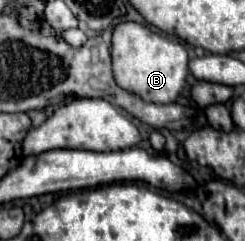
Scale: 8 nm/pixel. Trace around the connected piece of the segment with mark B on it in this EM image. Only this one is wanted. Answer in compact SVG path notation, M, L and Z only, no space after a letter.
M120 22L112 32L112 72L116 84L146 102L170 104L178 98L188 76L188 52L180 42L154 34L138 22Z

